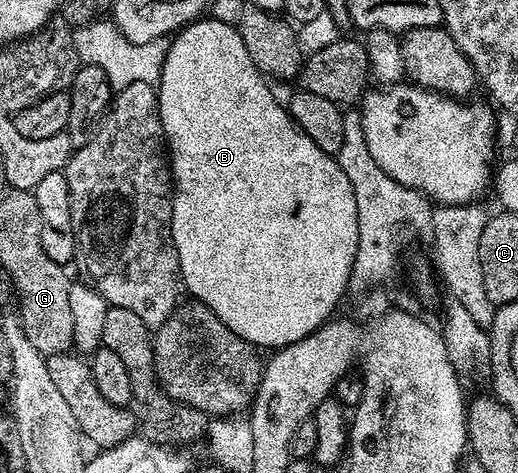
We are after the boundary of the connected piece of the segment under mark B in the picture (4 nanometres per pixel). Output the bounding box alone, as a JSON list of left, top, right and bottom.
[158,17,356,349]

